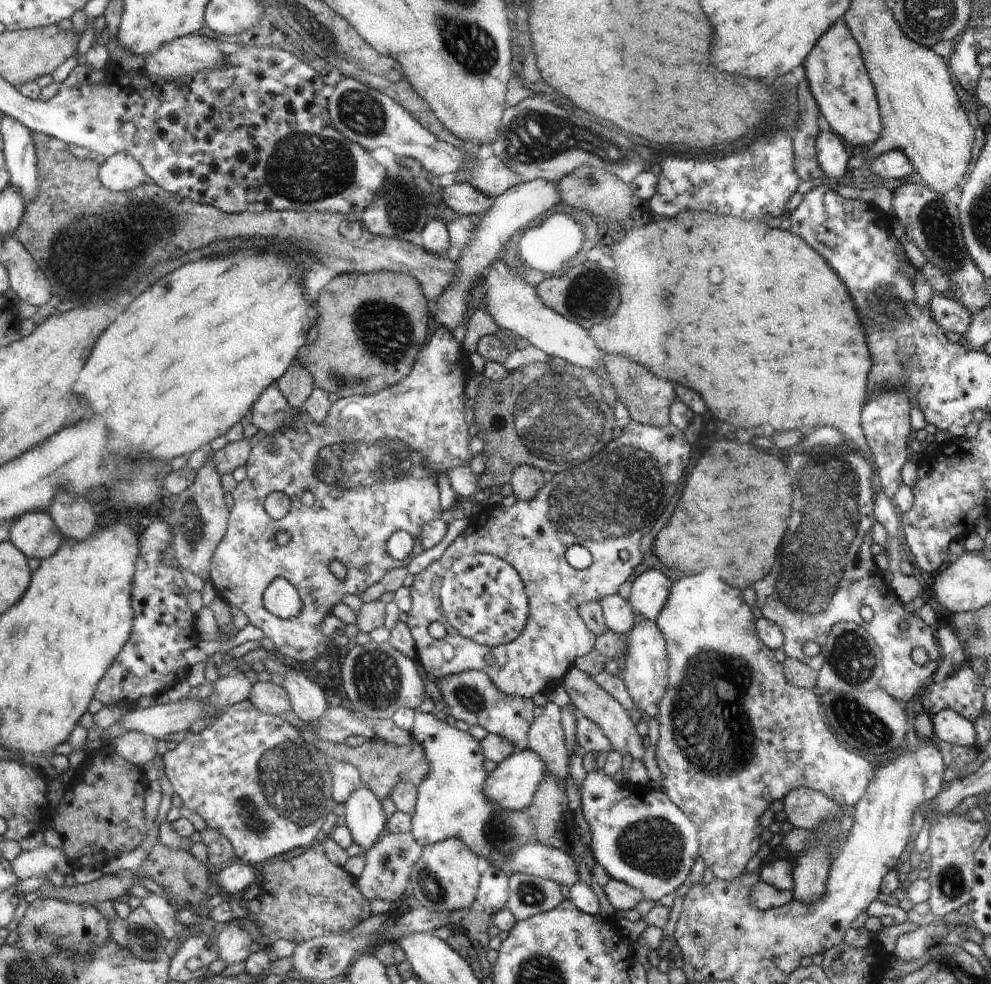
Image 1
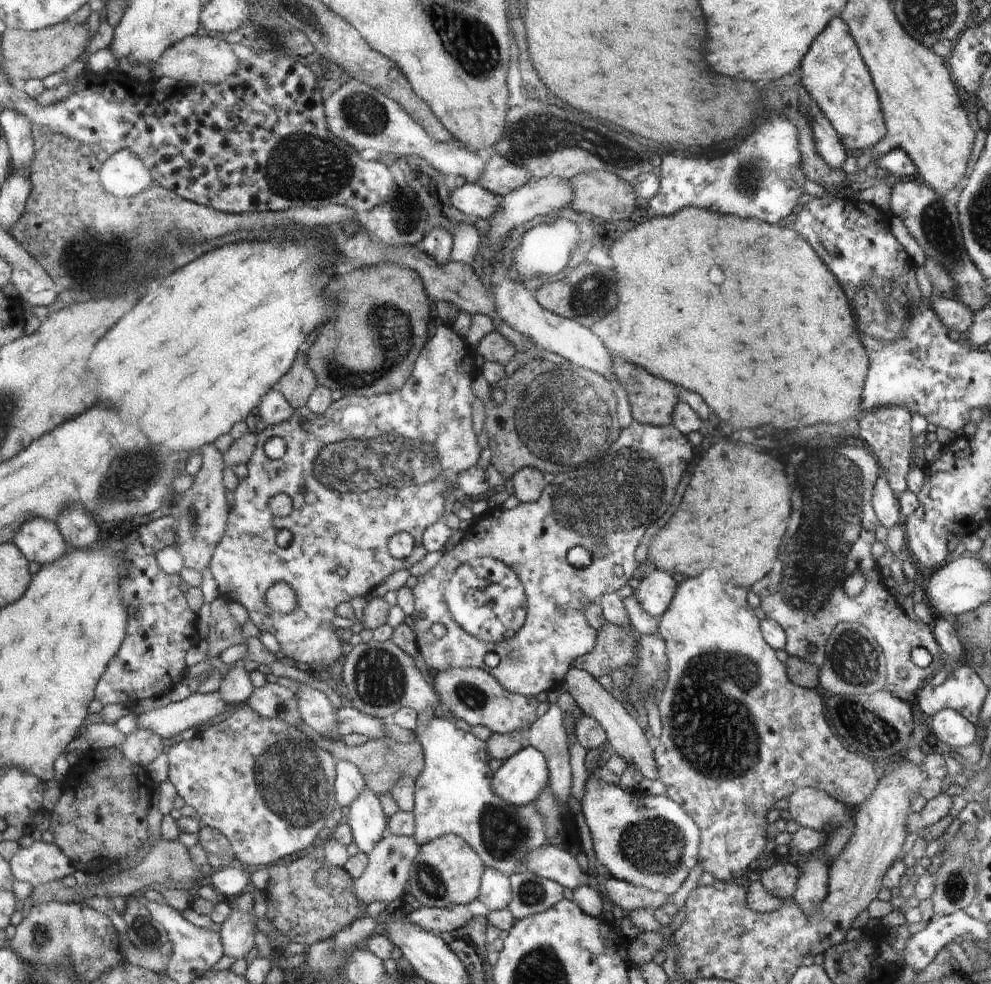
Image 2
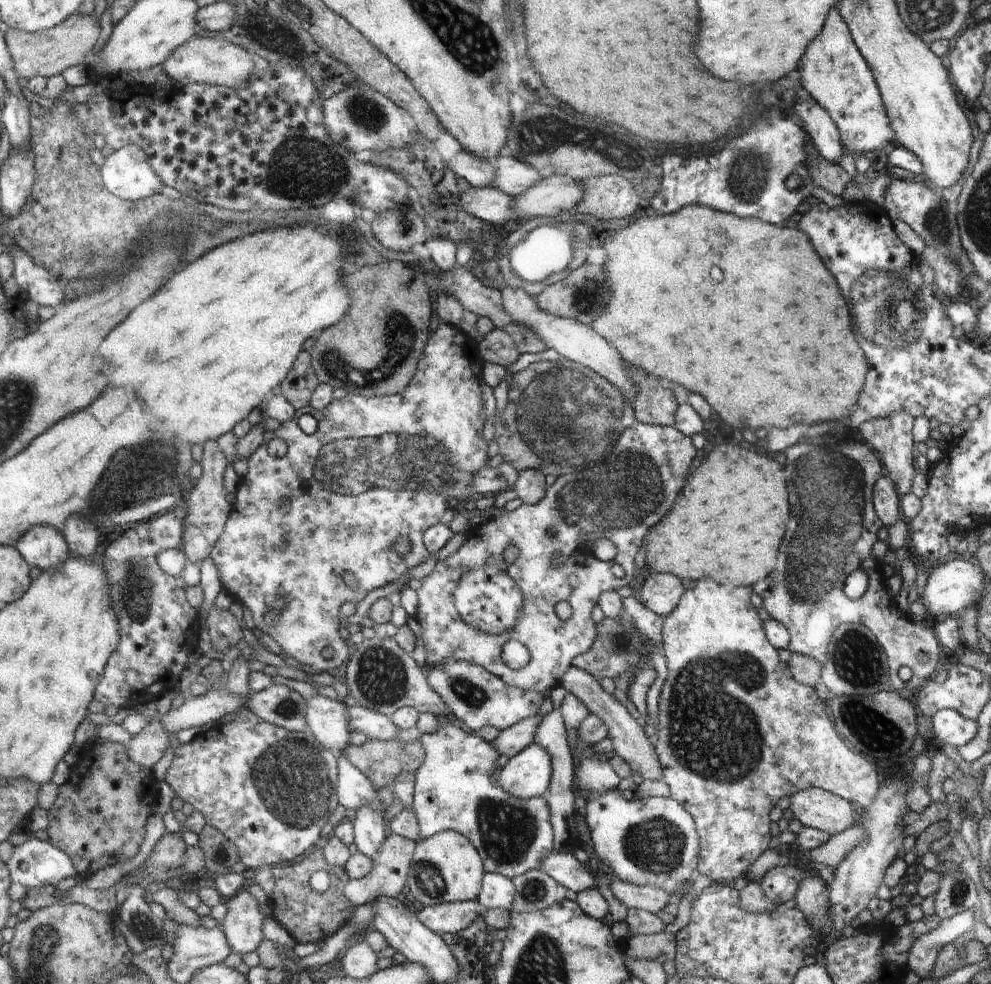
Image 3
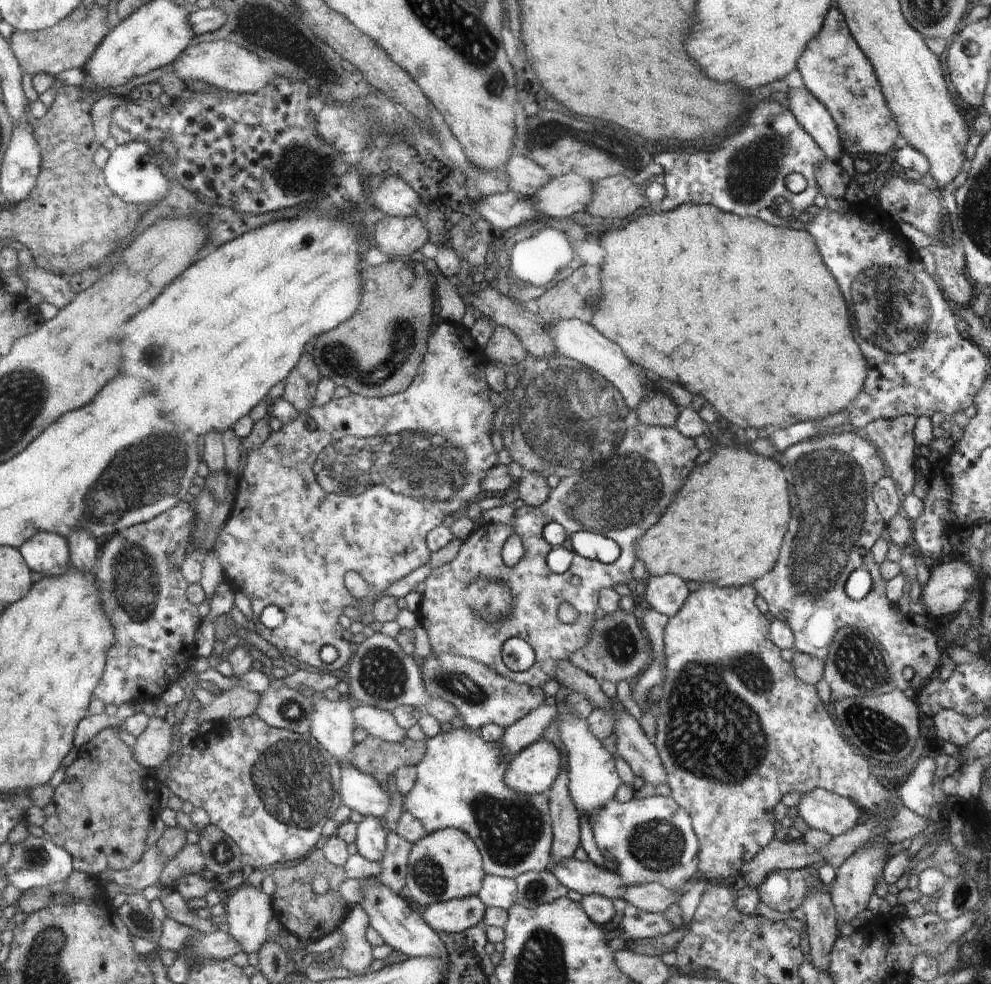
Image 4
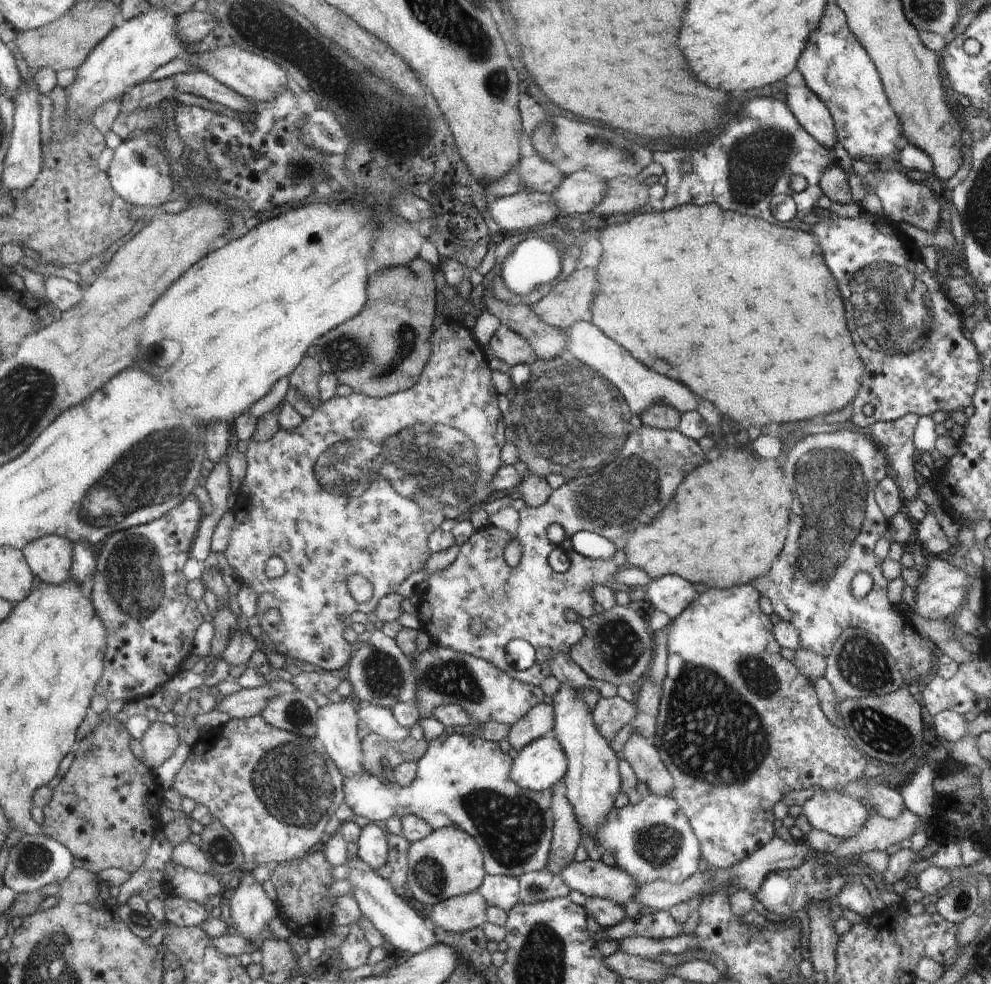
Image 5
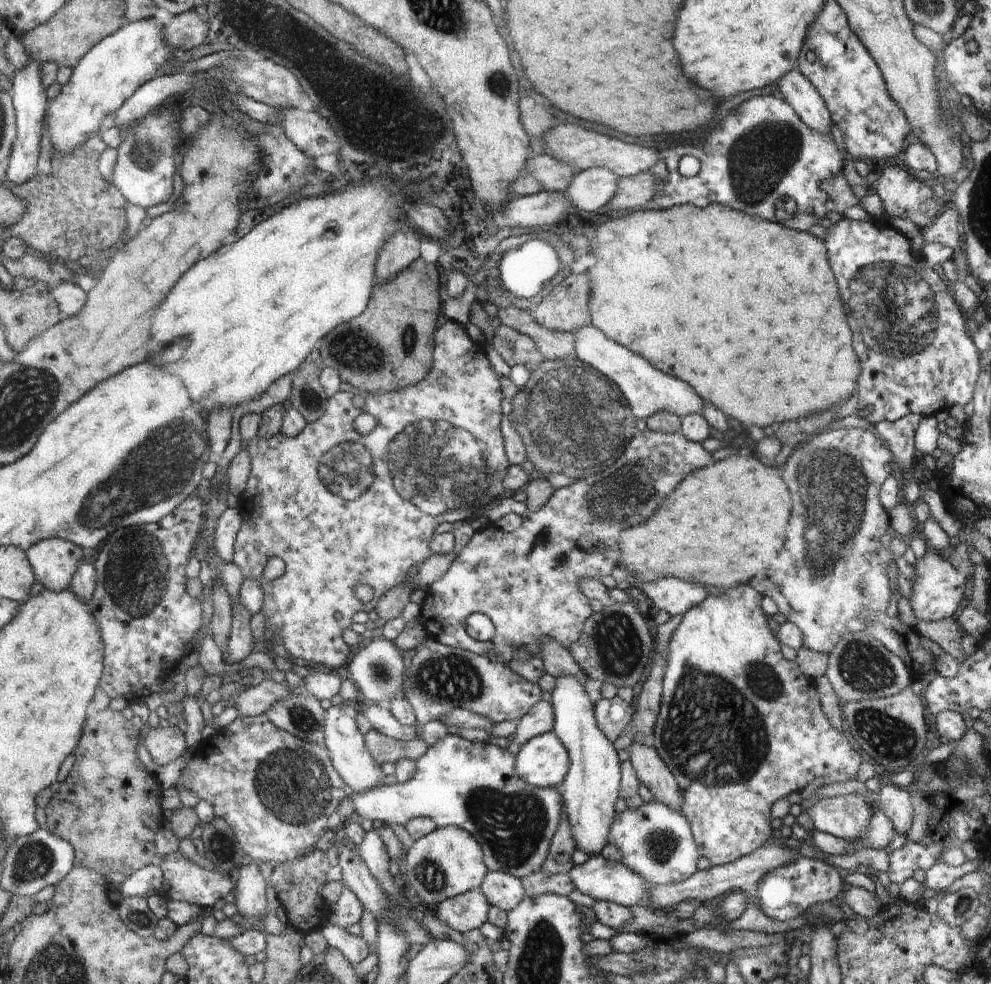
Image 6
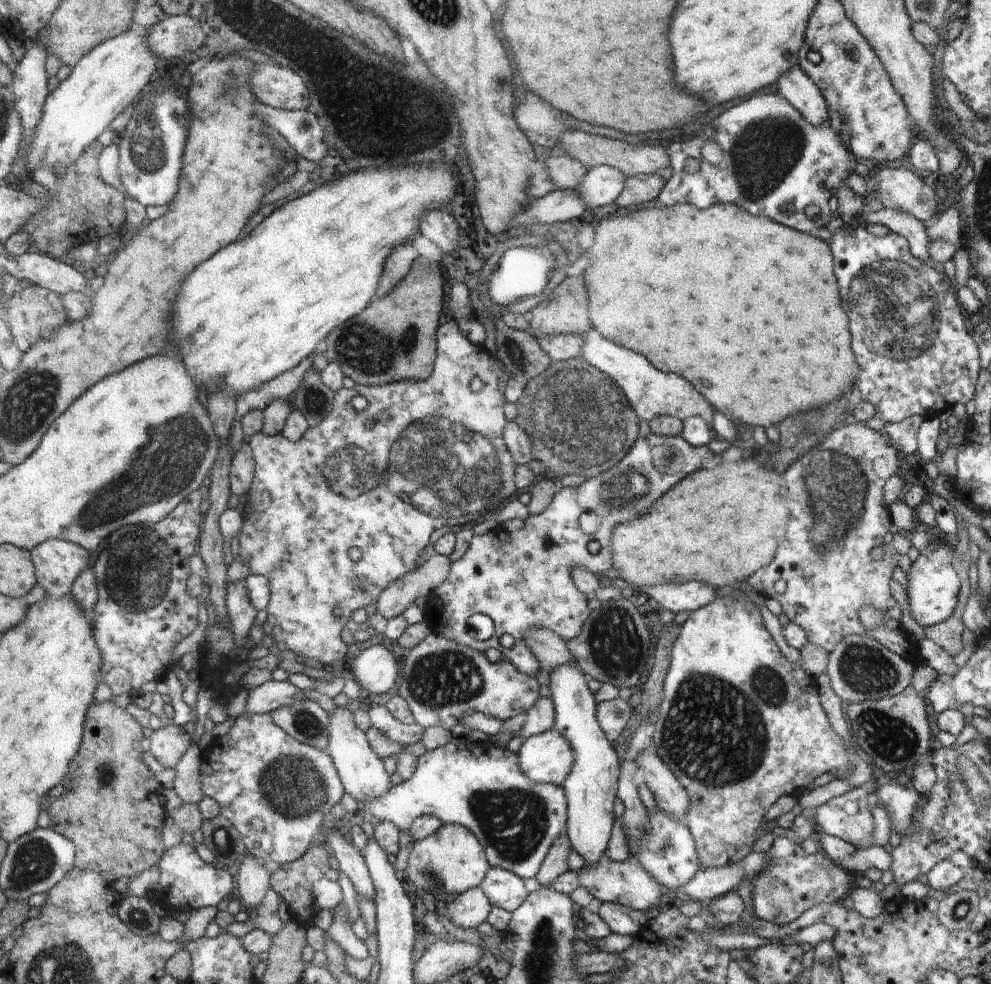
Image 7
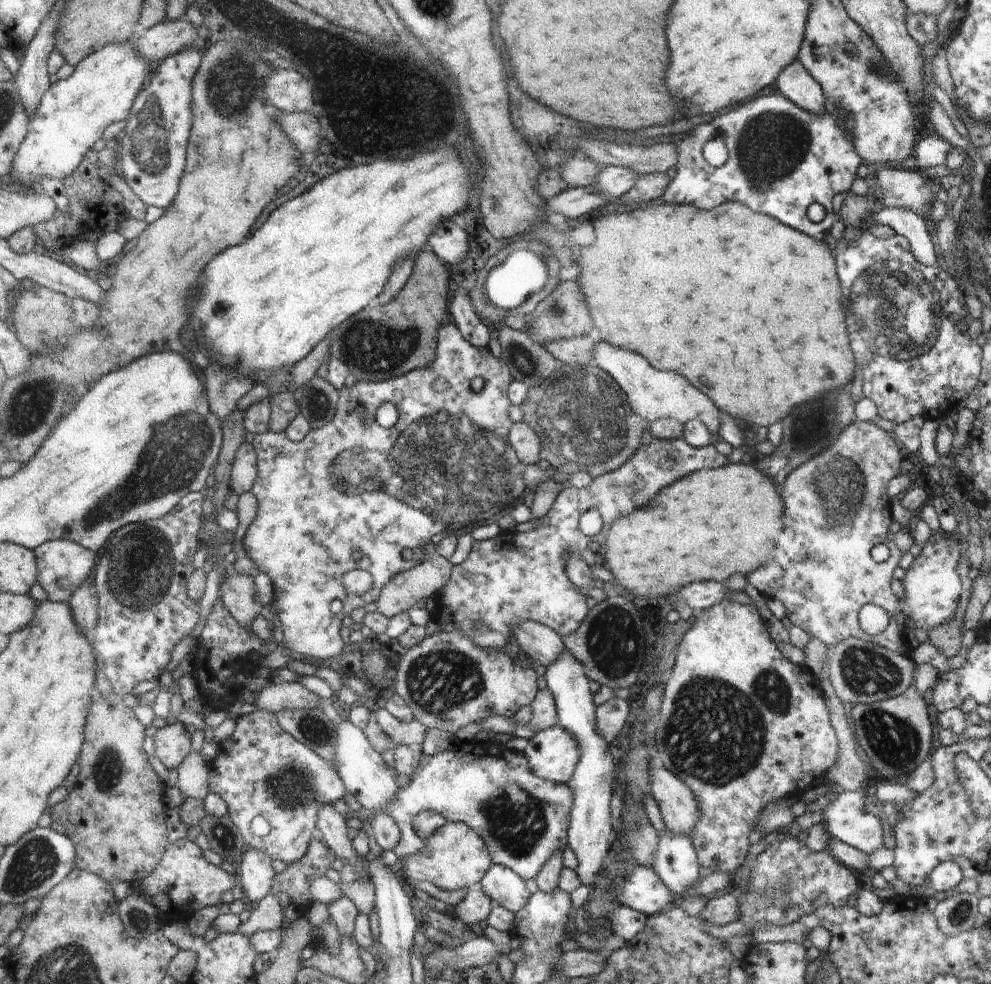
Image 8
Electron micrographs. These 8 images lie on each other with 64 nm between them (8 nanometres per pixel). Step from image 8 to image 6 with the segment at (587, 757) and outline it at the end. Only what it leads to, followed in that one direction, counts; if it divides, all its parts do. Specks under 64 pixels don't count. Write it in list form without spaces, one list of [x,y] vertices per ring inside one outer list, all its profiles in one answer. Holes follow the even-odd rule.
[[[566,676],[556,679],[552,692],[552,707],[555,717],[553,732],[568,750],[572,762],[569,773],[562,782],[564,791],[561,798],[569,815],[569,822],[577,848],[589,856],[596,856],[609,840],[613,825],[614,804],[618,800],[620,783],[620,760],[612,741],[601,732],[596,720],[596,709],[585,692],[584,682]]]

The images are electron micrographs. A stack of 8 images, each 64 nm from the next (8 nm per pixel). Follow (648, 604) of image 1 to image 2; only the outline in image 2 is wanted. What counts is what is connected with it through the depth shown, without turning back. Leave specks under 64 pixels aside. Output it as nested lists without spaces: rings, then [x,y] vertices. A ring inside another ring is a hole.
[[[650,567],[646,578],[636,583],[633,598],[649,616],[660,618],[669,608],[677,583],[670,574]]]

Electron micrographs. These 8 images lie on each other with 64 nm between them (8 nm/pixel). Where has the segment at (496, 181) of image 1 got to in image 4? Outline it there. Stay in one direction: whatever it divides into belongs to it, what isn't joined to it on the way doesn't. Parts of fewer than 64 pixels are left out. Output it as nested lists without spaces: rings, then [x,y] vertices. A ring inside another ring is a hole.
[[[510,154],[505,165],[508,189],[514,194],[532,197],[552,178],[536,162],[521,155]]]

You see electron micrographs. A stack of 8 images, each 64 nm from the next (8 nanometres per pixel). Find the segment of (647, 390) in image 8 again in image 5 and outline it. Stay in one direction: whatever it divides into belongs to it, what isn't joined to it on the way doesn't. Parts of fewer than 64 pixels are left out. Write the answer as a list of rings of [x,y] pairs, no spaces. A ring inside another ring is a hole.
[[[575,321],[564,332],[566,352],[569,351],[573,358],[584,365],[589,365],[611,384],[614,384],[614,387],[620,390],[626,401],[629,402],[634,415],[640,417],[641,413],[645,412],[646,408],[649,408],[653,403],[670,405],[680,414],[695,411],[697,408],[696,396],[684,384],[671,380],[669,377],[647,368],[644,364],[640,364],[640,361],[630,356],[616,341],[606,337],[593,323]]]

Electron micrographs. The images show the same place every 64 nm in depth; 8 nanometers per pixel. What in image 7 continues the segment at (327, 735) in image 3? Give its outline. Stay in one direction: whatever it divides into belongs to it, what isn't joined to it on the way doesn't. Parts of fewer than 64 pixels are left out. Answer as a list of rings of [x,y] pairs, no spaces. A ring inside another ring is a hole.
[[[346,706],[336,707],[329,713],[329,722],[326,753],[332,757],[337,772],[345,783],[346,792],[357,802],[376,800],[376,798],[384,796],[384,793],[392,788],[393,777],[384,769],[382,758],[374,752],[365,732],[354,724],[352,711]]]

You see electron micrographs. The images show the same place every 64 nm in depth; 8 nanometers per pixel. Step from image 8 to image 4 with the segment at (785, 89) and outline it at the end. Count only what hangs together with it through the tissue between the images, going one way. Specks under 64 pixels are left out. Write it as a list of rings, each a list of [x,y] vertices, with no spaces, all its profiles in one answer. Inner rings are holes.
[[[806,88],[790,90],[788,110],[800,122],[802,129],[814,140],[827,160],[836,161],[843,151],[836,124],[828,110]]]

